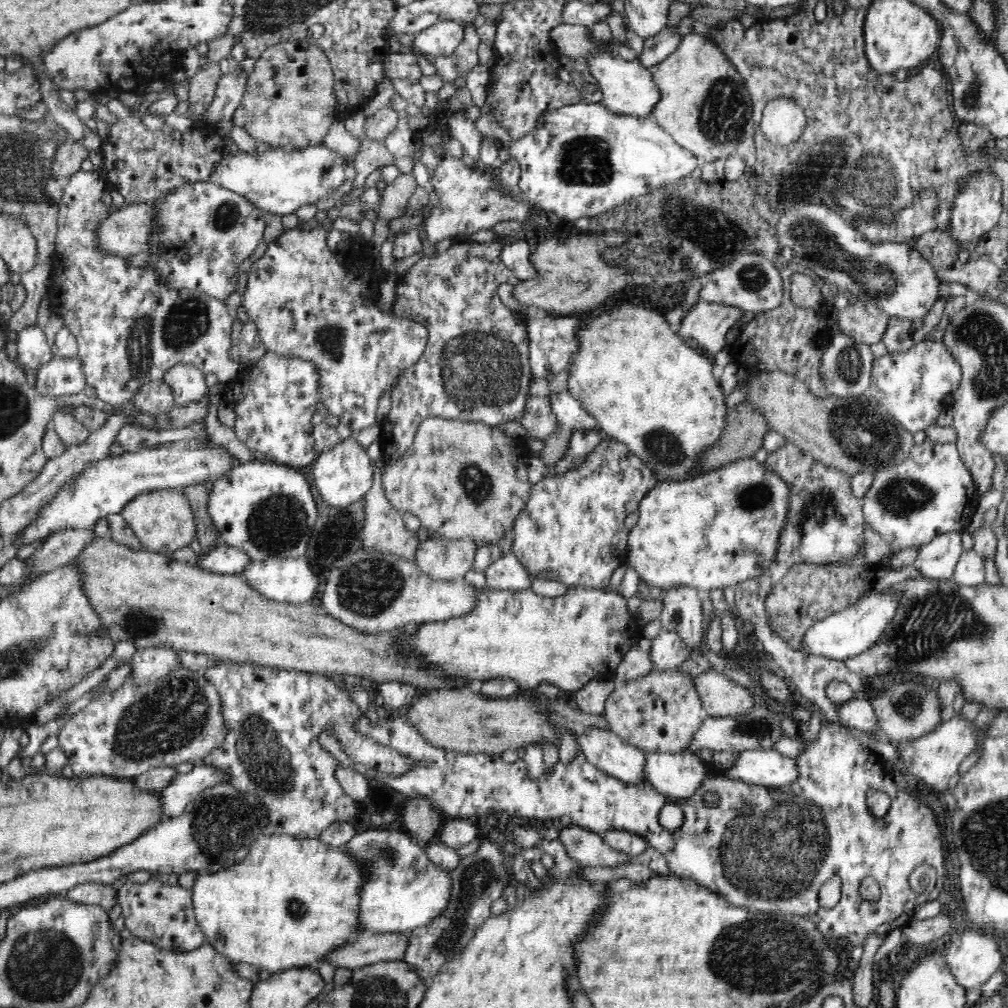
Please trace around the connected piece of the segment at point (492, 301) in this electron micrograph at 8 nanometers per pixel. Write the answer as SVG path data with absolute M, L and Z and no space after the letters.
M500 240L491 243L460 243L451 245L446 251L435 253L431 257L422 257L418 262L409 267L409 270L396 282L394 302L392 304L392 313L394 318L410 319L410 322L418 323L418 326L426 327L427 342L422 356L412 365L407 365L398 372L395 377L394 385L391 388L392 408L388 412L388 416L382 420L382 433L379 442L383 456L386 460L403 456L412 444L415 433L419 425L427 419L433 417L446 418L450 420L460 420L470 423L483 423L490 427L502 427L508 421L518 421L523 414L526 398L529 396L529 384L533 379L530 365L528 364L528 335L522 323L522 317L518 313L508 309L498 294L497 288L502 282L514 285L518 281L517 276L506 268L506 265L500 260L500 250L502 250Z

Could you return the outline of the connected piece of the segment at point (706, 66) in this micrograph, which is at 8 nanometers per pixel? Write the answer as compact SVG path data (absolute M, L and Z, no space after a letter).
M690 33L680 38L674 51L659 64L652 65L650 72L653 81L658 85L659 98L650 108L650 117L670 135L674 142L696 156L699 164L723 160L736 154L736 148L750 128L752 116L751 96L743 81L742 75L736 70L730 60L724 56L710 39L705 40L704 35Z

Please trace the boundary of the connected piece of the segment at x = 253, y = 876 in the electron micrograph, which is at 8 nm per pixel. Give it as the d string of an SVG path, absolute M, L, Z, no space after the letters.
M280 833L260 834L242 862L212 874L205 870L196 872L194 885L190 888L191 903L194 920L206 943L233 963L246 962L274 973L286 968L313 966L330 950L352 941L360 934L356 931L354 916L363 874L359 872L358 863L342 850L343 847L328 846L320 839L296 839Z

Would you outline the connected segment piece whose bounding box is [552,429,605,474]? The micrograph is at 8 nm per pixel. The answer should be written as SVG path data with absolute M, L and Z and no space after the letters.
M599 429L574 431L572 436L570 436L570 454L564 460L560 460L560 462L552 466L553 473L558 474L569 471L575 462L578 462L583 456L588 456L594 451L594 447L598 446L604 440L604 435Z

